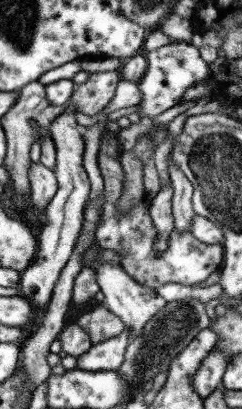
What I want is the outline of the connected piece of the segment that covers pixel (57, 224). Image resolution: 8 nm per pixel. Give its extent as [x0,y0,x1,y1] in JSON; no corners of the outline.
[19,100,91,327]

